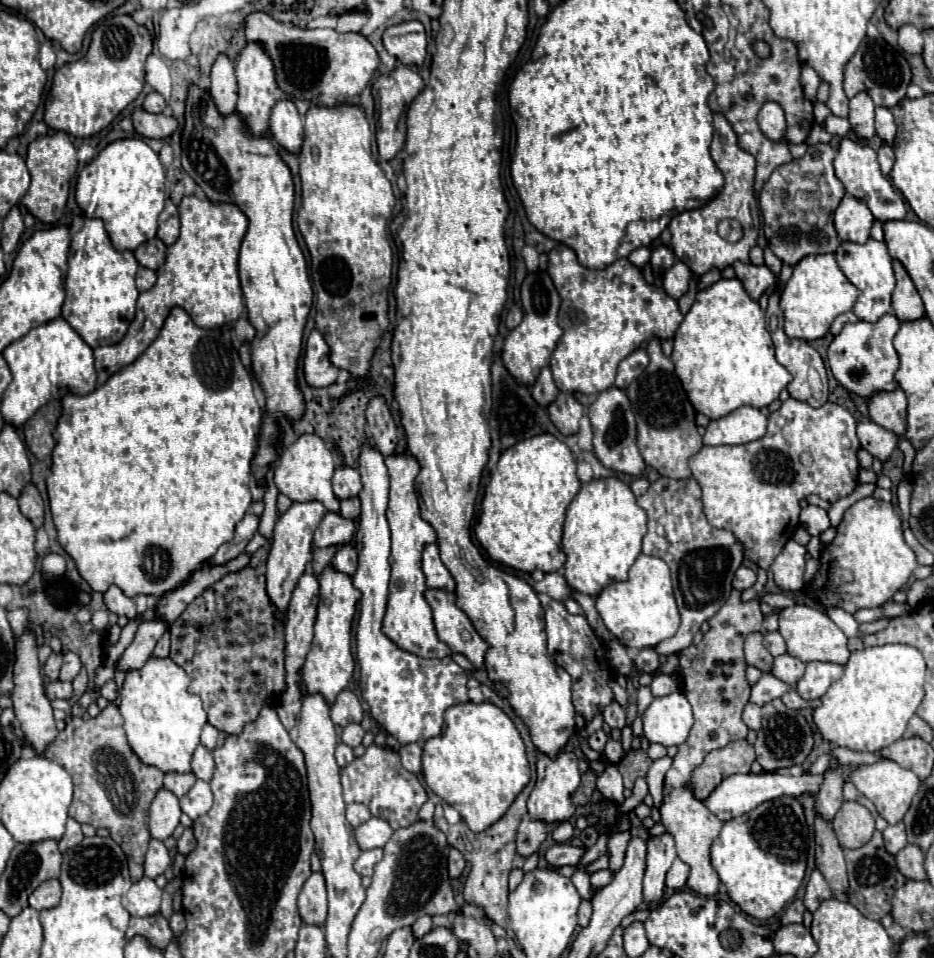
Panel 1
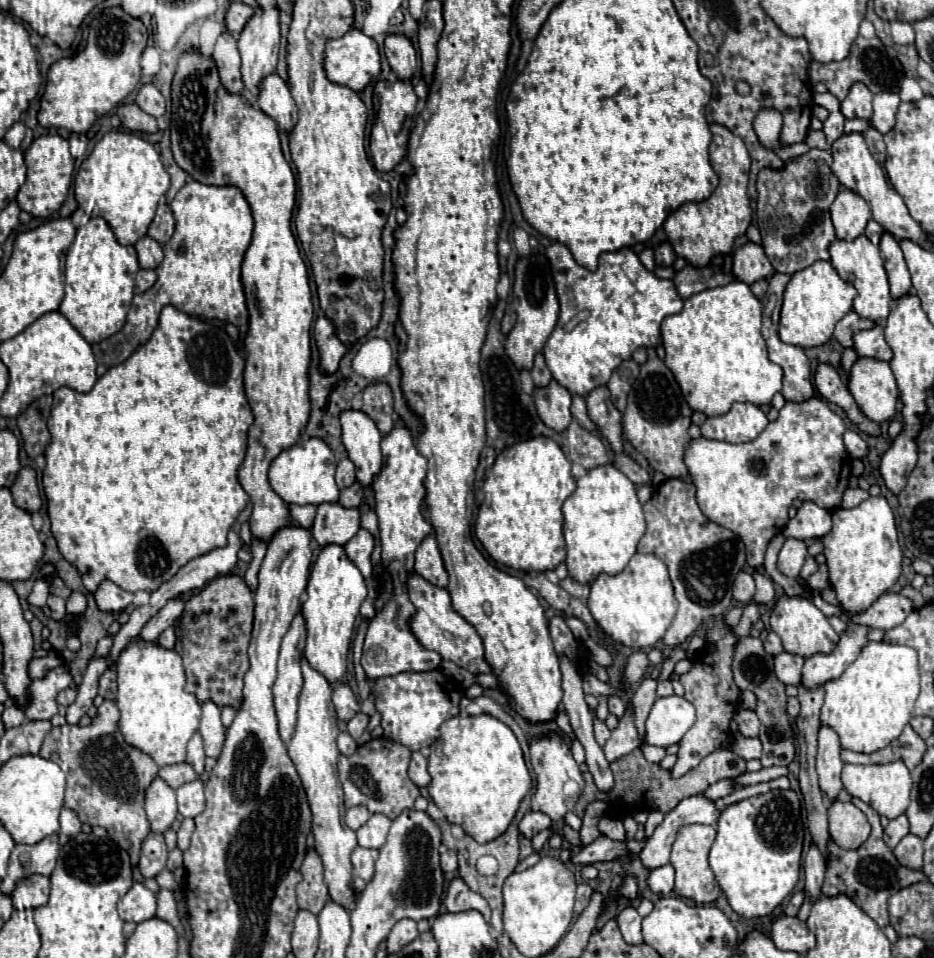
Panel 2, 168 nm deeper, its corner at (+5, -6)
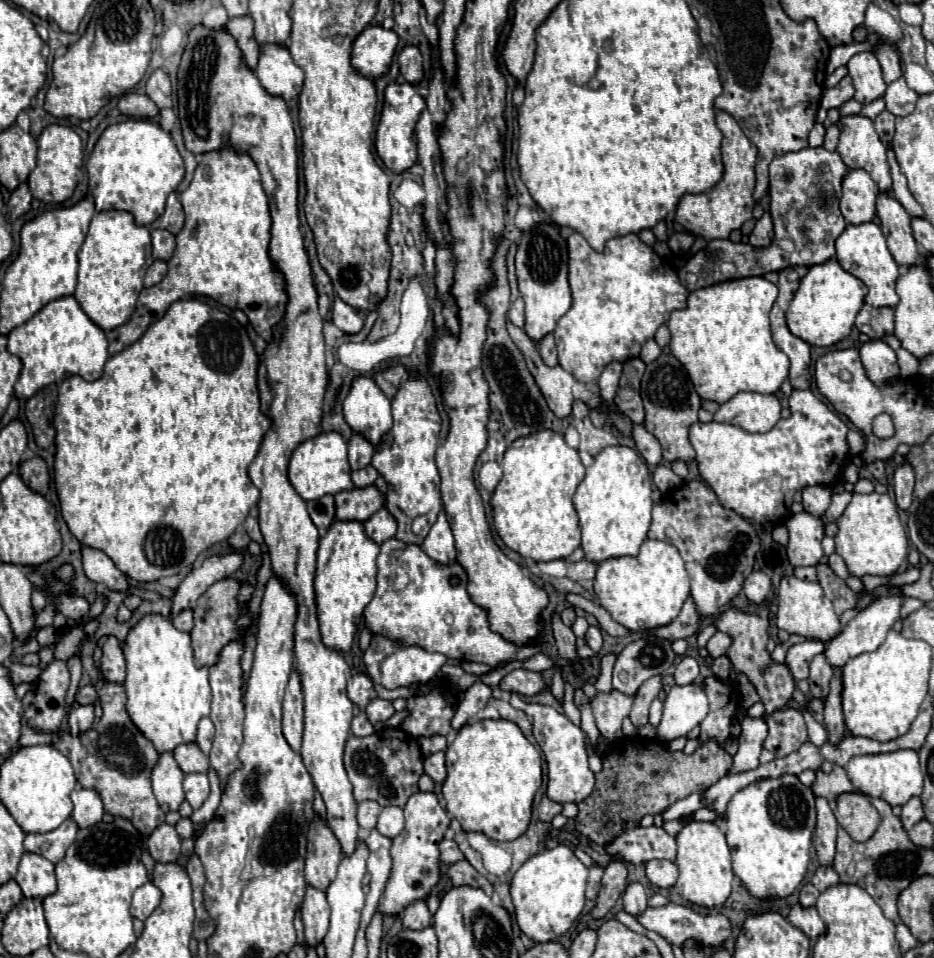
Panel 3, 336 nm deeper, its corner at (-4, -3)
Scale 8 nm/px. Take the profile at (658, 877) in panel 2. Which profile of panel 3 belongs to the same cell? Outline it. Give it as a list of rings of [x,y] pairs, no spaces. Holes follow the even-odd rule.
[[[654,859],[654,861],[646,863],[646,877],[650,879],[652,885],[656,885],[660,889],[670,889],[678,881],[678,867],[672,861]]]

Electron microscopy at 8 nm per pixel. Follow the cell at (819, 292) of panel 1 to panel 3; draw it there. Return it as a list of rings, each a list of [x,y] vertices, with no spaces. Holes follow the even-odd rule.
[[[836,259],[812,265],[808,273],[800,279],[800,287],[794,293],[794,299],[790,301],[790,307],[786,311],[788,329],[810,345],[830,347],[850,335],[854,317],[864,305],[866,293],[866,285],[848,271],[844,271]]]

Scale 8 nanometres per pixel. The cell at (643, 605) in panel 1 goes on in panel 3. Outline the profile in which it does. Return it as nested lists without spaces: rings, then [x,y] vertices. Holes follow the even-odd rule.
[[[646,539],[636,557],[606,559],[598,565],[594,591],[598,603],[628,631],[648,631],[676,619],[690,595],[690,579],[678,549],[666,541]]]

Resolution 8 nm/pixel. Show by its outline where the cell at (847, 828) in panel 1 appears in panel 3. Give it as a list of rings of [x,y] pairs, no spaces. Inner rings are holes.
[[[842,793],[834,811],[838,825],[854,839],[868,841],[880,825],[880,815],[862,793]]]

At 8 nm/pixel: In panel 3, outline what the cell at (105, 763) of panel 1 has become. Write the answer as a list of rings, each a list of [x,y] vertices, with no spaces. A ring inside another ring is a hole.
[[[106,681],[98,691],[98,699],[104,709],[98,727],[92,727],[78,737],[68,731],[60,731],[54,747],[70,759],[78,783],[84,789],[96,789],[100,793],[106,813],[110,813],[112,817],[128,819],[142,837],[148,837],[158,825],[164,823],[164,811],[156,803],[150,785],[150,773],[160,755],[130,721],[122,685]]]

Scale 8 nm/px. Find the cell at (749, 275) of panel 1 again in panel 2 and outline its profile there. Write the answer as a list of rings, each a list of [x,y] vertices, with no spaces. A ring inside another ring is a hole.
[[[747,242],[745,246],[735,250],[733,274],[737,276],[737,280],[741,280],[745,284],[753,284],[761,278],[769,278],[771,272],[773,272],[773,266],[767,260],[761,244]]]

